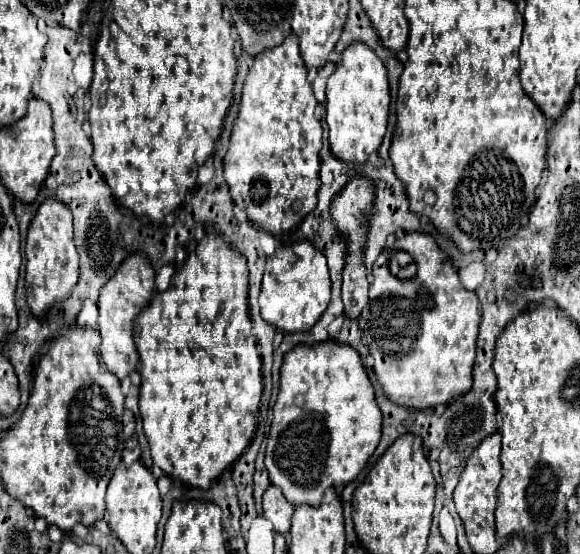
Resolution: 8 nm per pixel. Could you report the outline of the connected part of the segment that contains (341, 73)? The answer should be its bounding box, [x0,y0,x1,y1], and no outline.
[327,43,391,163]

